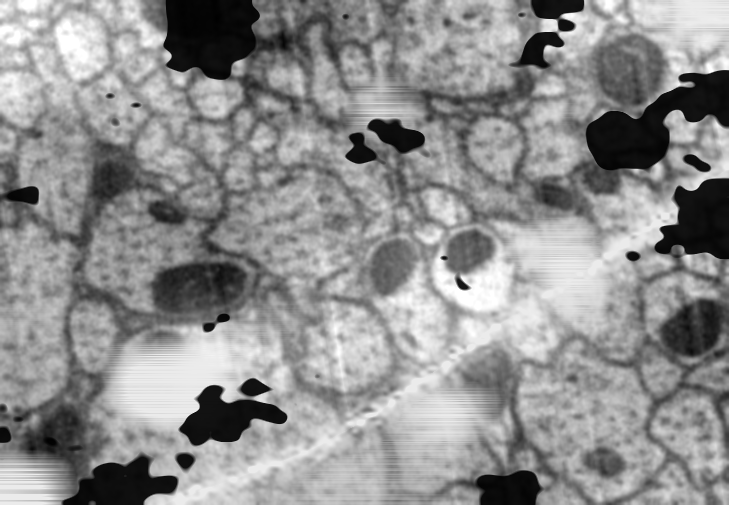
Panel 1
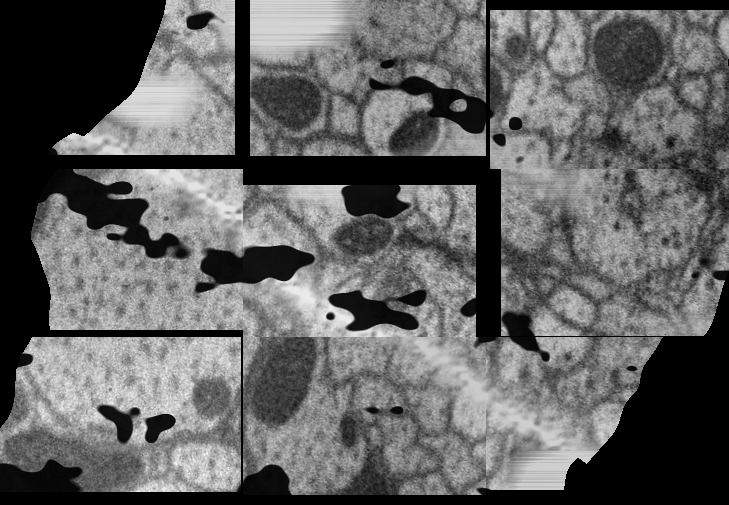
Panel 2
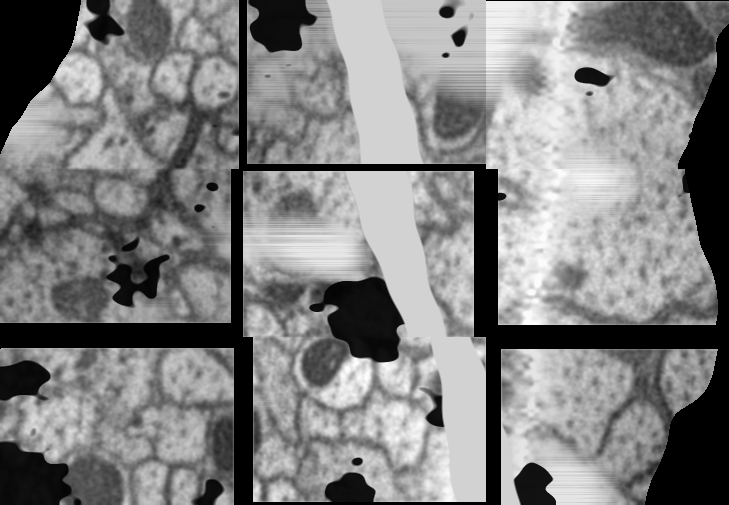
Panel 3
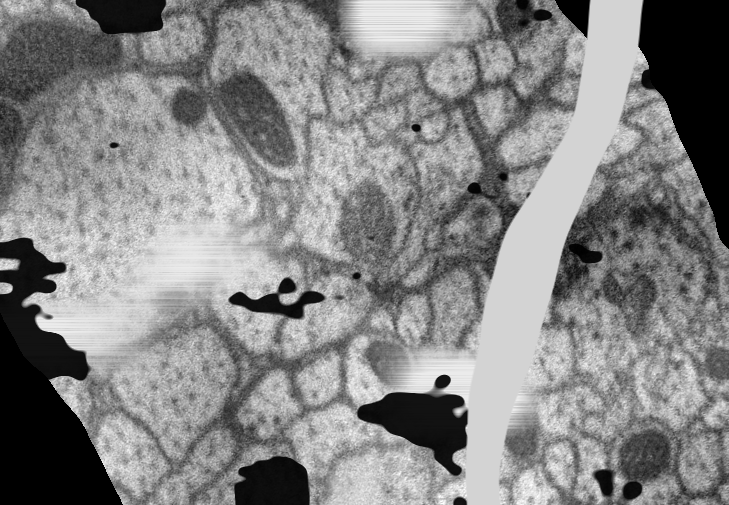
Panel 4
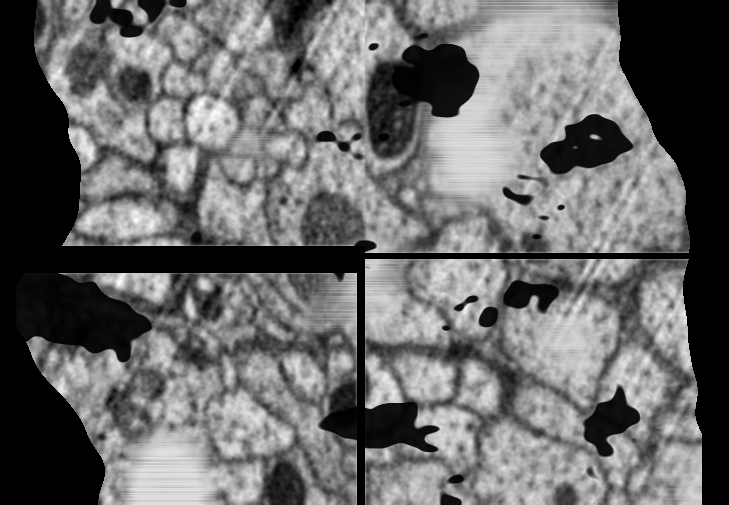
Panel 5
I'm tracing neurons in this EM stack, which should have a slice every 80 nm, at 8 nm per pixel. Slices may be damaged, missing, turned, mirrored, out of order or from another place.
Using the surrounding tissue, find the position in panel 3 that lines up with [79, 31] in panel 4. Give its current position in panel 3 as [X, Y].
[611, 12]

